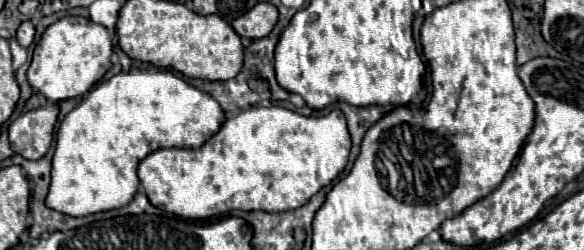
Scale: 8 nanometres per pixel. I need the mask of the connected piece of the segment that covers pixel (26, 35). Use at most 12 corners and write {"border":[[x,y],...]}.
{"border":[[31,20],[17,28],[17,42],[29,46],[35,38]]}

